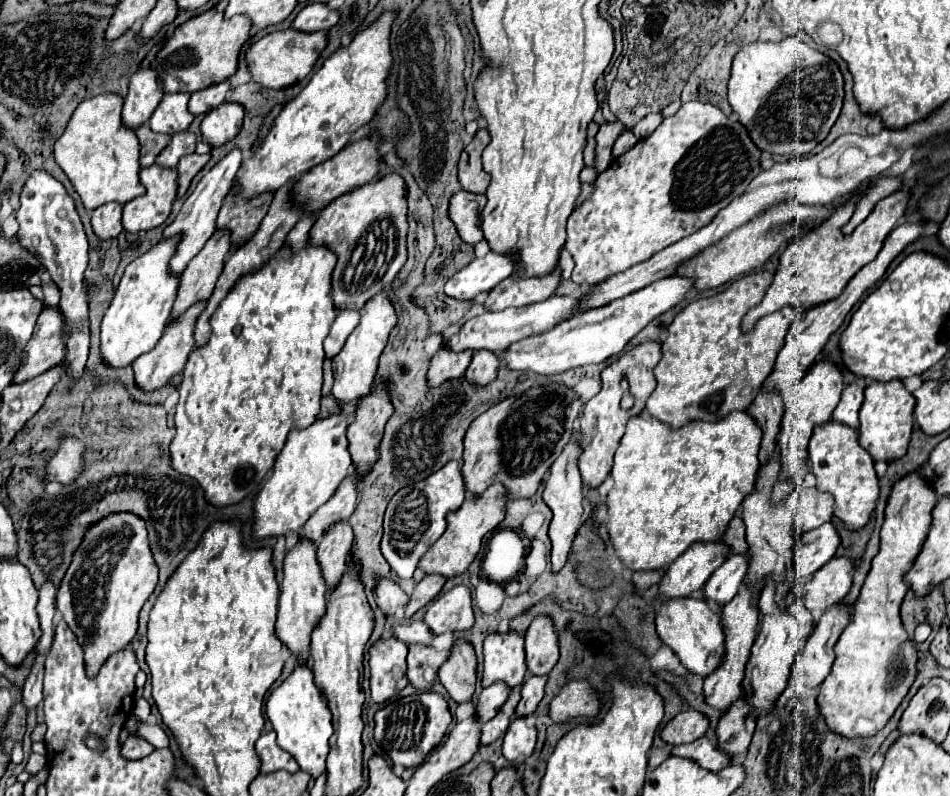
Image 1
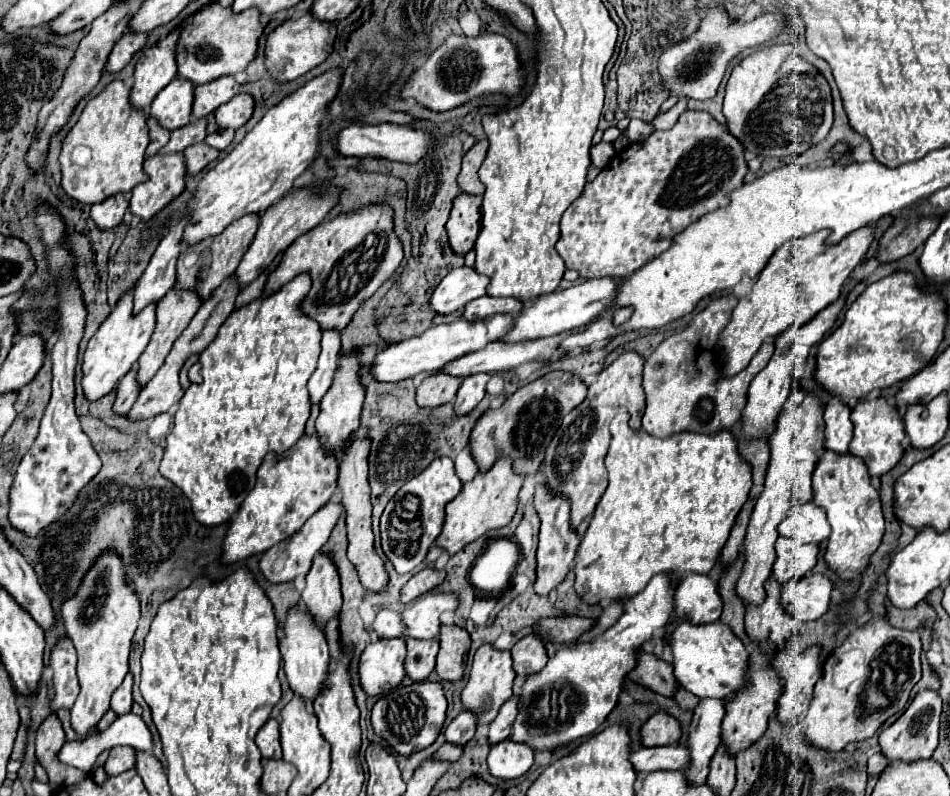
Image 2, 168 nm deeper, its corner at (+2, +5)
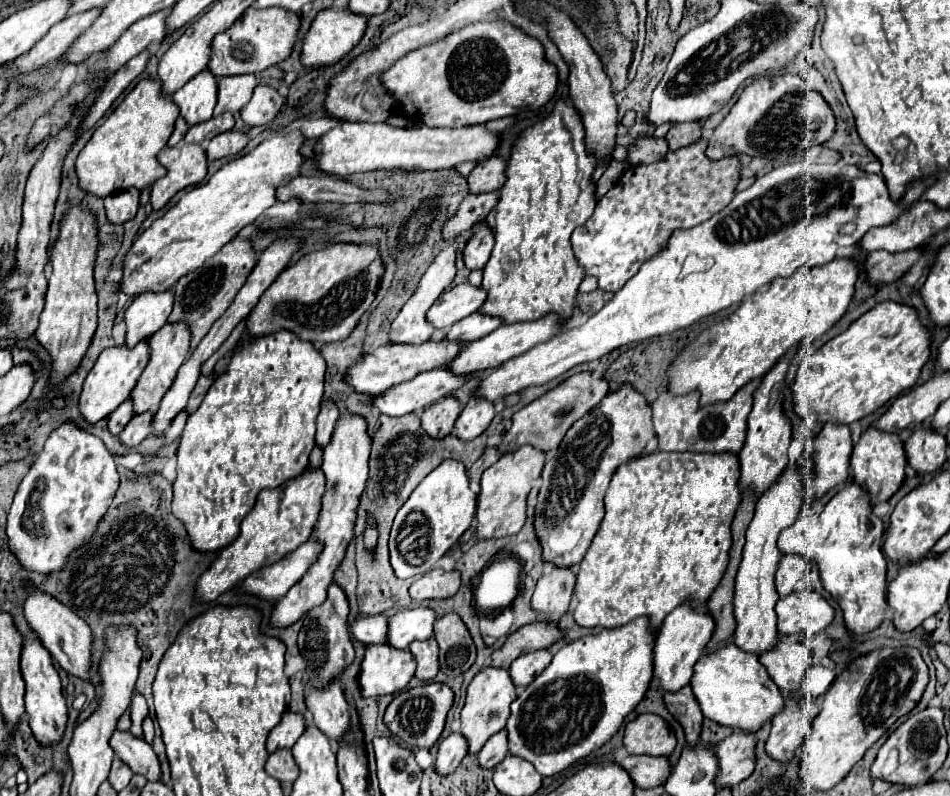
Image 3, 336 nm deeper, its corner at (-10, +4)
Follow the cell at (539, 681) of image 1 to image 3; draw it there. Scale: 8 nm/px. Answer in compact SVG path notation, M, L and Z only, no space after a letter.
M503 728L501 732L493 734L485 746L479 752L479 764L483 768L493 768L497 766L505 756L509 754L509 738L507 738L507 728Z

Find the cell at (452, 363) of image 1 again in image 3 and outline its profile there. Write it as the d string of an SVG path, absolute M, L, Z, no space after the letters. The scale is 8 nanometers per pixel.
M445 396L423 410L421 426L429 436L441 438L441 436L447 436L449 432L453 432L453 426L455 426L455 420L459 418L459 414L461 414L459 400L453 396Z

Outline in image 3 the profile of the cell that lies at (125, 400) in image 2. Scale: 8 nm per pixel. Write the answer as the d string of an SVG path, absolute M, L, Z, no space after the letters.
M127 398L127 400L125 400L123 404L119 404L119 408L109 416L109 430L111 430L113 434L119 434L131 418L133 418L133 400Z

